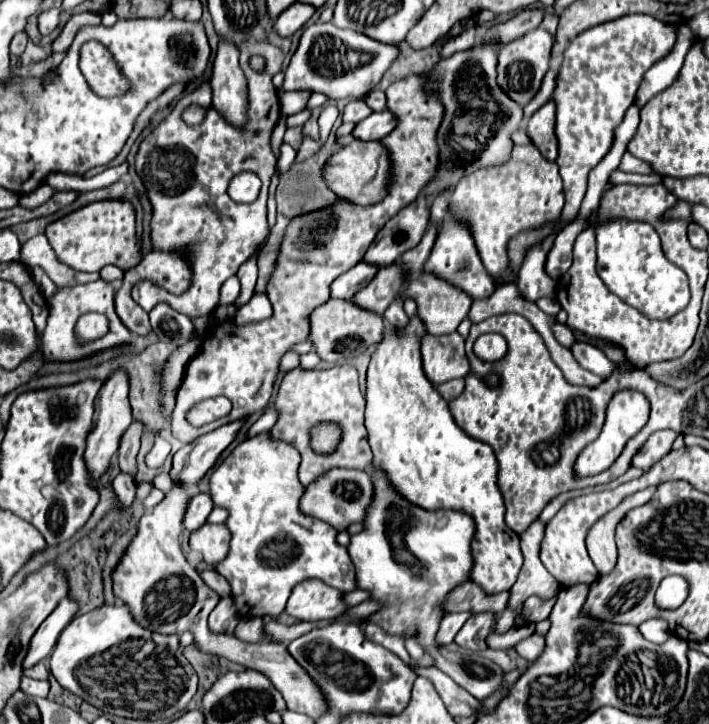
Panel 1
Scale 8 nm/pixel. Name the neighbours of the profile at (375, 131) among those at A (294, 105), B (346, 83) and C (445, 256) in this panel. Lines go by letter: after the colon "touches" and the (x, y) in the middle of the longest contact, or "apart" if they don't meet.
A: apart
B: apart
C: apart

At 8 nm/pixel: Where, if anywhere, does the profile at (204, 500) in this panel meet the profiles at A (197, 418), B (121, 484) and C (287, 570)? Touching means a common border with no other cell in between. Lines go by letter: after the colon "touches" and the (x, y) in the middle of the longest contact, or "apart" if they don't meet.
A: apart
B: apart
C: touches (211, 499)

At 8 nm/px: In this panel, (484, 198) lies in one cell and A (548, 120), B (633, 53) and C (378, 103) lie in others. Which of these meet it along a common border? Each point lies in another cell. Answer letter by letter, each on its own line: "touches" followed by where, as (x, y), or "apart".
A: touches (542, 154)
B: touches (562, 188)
C: apart

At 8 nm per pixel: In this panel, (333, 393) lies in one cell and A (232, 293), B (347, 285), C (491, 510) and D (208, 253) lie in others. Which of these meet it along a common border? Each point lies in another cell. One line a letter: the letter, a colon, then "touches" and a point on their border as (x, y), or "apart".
A: apart
B: apart
C: touches (367, 430)
D: apart

